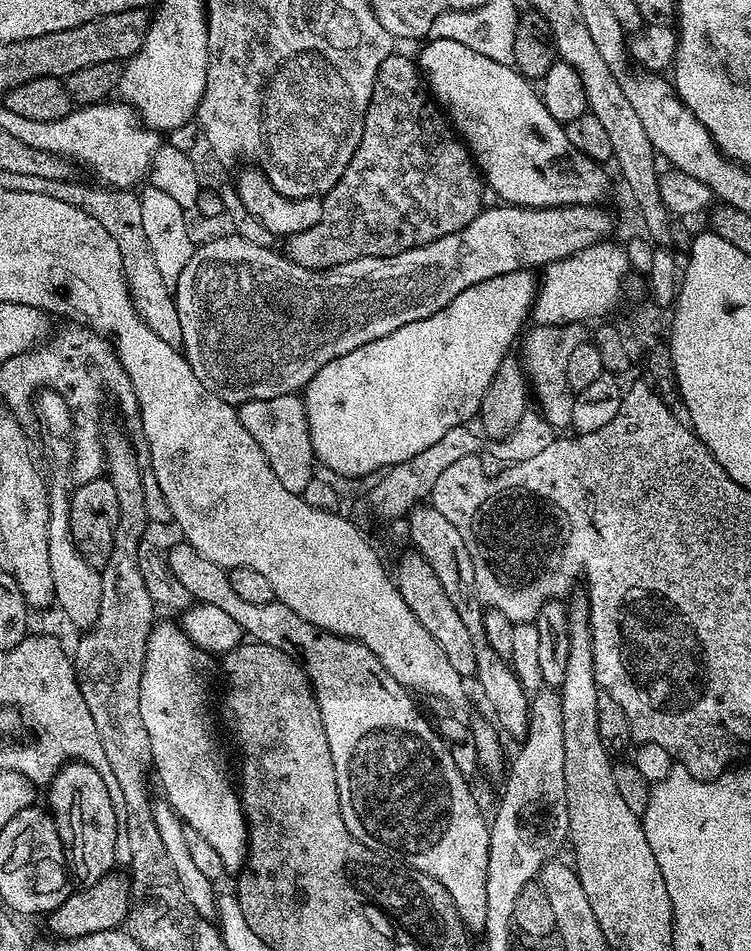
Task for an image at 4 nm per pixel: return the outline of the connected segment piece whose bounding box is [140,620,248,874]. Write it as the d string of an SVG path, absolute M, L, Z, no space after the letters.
M168 620L161 624L160 621L153 623L142 670L140 706L142 723L146 726L146 734L150 734L154 776L160 779L168 804L180 815L187 827L198 830L198 834L210 842L218 858L222 858L225 873L236 874L248 861L248 824L244 820L244 808L240 805L237 785L233 777L232 780L228 777L228 764L224 761L224 752L216 737L216 720L212 717L211 706L207 704L208 667L212 660L209 653L193 644L179 623L171 624Z

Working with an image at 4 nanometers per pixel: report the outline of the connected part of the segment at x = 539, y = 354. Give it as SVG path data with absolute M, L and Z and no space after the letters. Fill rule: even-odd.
M586 322L564 323L559 326L533 325L524 335L520 344L521 365L530 381L535 399L538 398L541 416L553 429L568 428L573 420L573 398L575 393L566 382L566 367L571 352L589 343L592 332ZM531 328L533 328L531 330ZM524 340L524 342L523 342Z

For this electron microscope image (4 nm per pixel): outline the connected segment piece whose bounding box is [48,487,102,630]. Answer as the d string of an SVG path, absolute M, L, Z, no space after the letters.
M53 487L48 493L50 502L50 570L54 577L54 604L64 611L64 616L79 630L90 630L98 622L98 610L102 607L102 582L97 568L90 566L76 548L72 537L72 523L68 515L72 509L69 493Z

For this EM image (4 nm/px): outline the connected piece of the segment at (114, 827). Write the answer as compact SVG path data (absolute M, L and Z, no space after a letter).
M69 762L56 769L46 791L47 807L56 821L75 883L77 880L77 885L87 886L109 875L116 860L116 839L119 836L121 839L122 824L114 810L114 802L110 802L110 793L106 790L106 782L102 782L102 774L89 764Z

